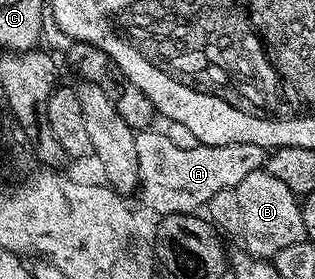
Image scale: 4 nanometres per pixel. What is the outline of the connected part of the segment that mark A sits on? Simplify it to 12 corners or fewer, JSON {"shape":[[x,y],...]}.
{"shape":[[134,135],[142,202],[155,215],[201,211],[263,169],[256,144],[176,148]]}

